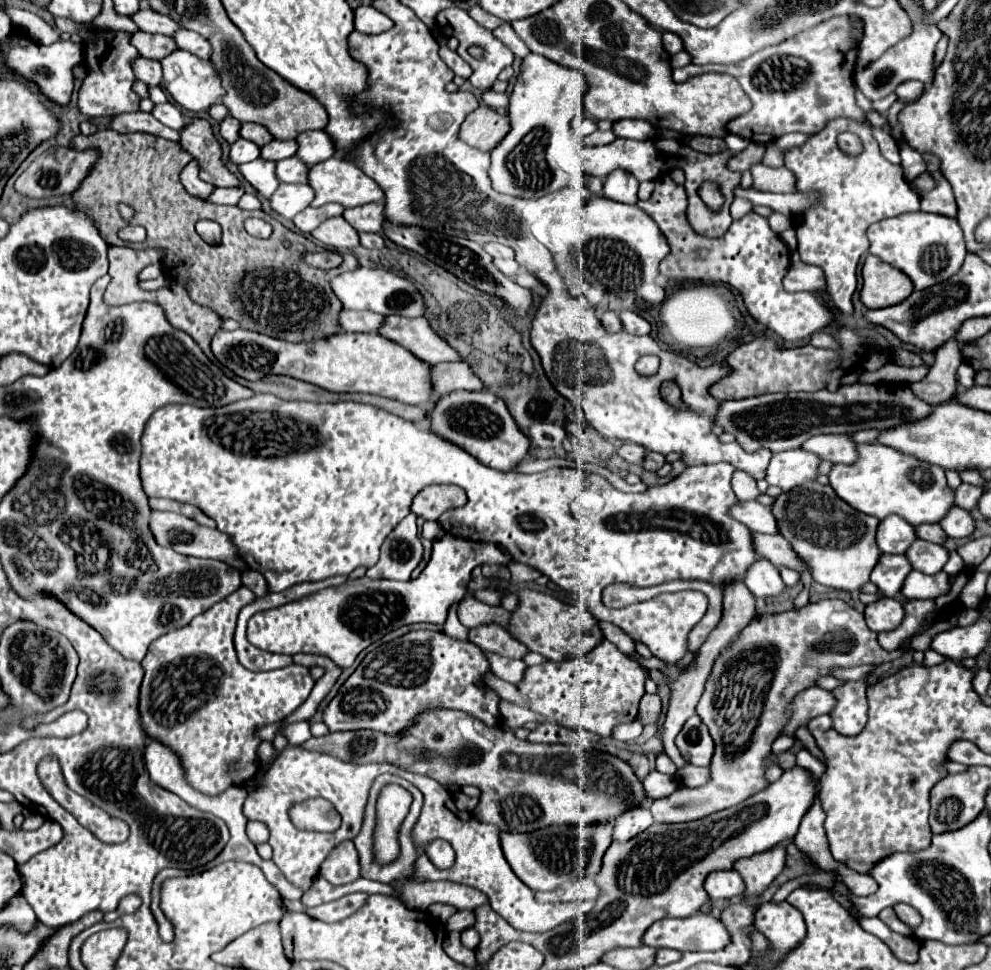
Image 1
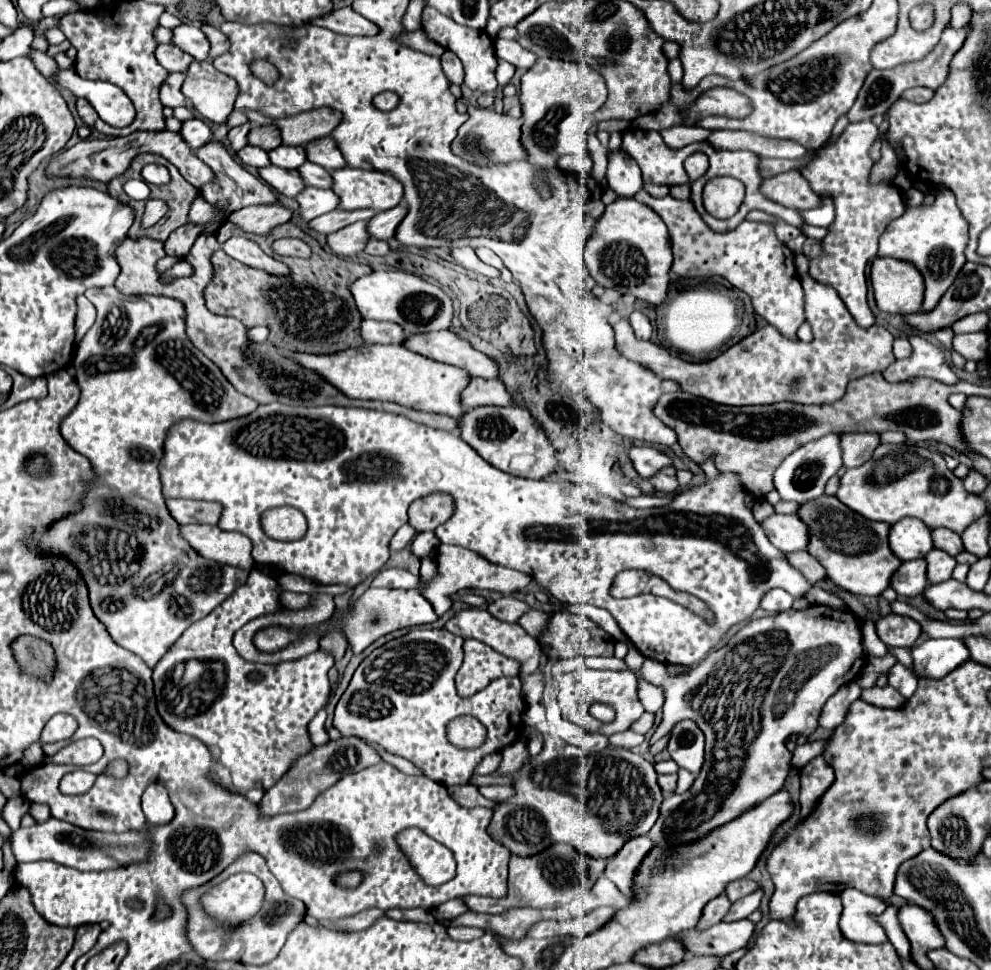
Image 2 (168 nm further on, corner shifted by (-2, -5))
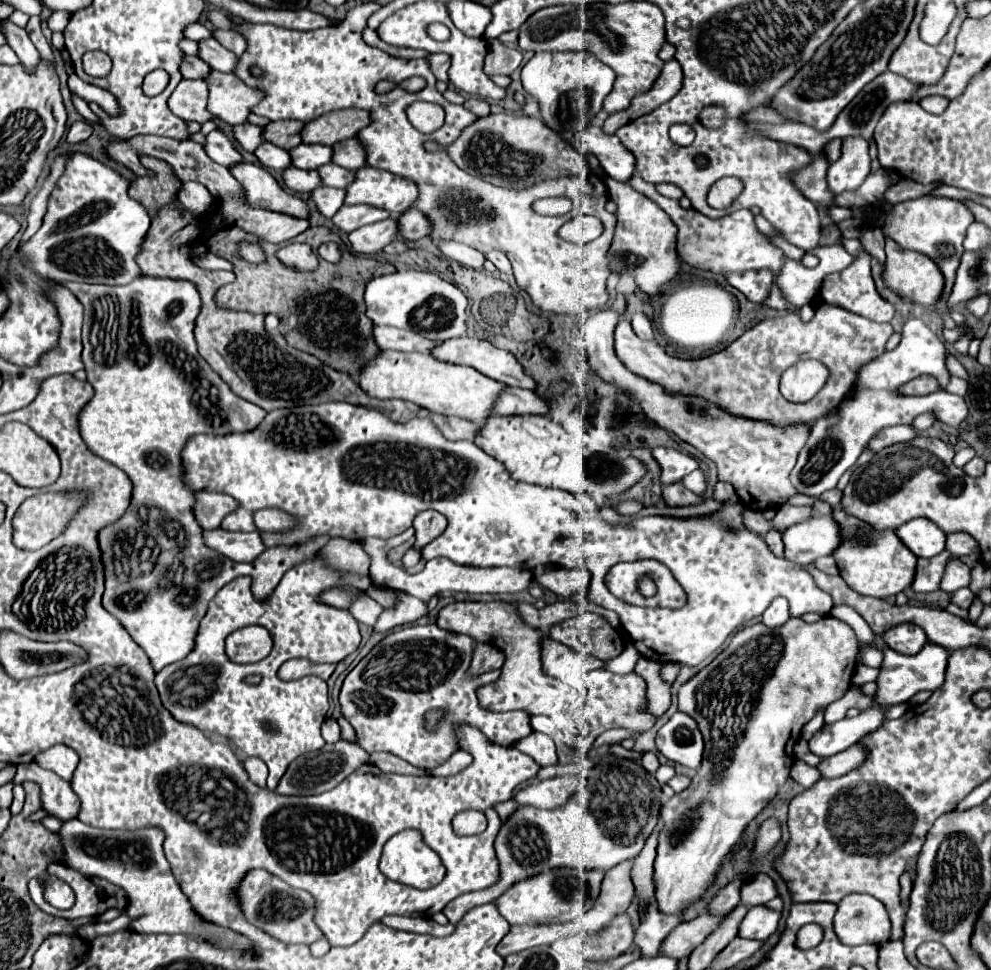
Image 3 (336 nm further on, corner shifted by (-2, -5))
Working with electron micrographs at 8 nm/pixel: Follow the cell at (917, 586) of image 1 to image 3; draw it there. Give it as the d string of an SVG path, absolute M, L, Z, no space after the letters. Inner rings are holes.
M961 588L961 590L955 590L951 594L951 602L961 606L961 608L969 608L971 602L973 602L973 592L969 588Z

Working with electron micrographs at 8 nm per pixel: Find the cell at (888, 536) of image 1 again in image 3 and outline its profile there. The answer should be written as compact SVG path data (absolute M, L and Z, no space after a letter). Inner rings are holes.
M913 518L899 526L895 534L919 558L933 558L945 550L945 532L927 518Z

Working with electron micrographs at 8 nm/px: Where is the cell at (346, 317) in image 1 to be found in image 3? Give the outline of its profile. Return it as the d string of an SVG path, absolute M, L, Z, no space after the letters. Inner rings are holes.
M373 326L375 342L381 350L401 350L401 352L431 352L433 340L423 338L411 330L399 330L393 326Z

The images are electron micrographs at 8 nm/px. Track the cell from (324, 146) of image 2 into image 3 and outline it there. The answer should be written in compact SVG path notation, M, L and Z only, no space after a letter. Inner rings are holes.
M355 138L345 140L345 142L337 142L337 146L333 146L333 162L347 168L347 170L353 170L353 172L367 164L365 152Z

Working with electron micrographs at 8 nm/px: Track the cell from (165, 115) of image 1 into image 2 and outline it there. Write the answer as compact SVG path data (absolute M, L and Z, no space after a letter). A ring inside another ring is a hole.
M195 118L195 120L187 120L187 122L183 124L181 136L185 138L185 142L189 144L191 150L199 150L201 146L205 146L207 142L213 140L211 128L209 128L203 120L199 120L199 118Z

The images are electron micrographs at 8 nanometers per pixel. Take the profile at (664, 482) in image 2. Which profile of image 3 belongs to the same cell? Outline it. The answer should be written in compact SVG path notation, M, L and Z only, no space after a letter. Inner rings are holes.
M673 482L673 484L669 484L669 486L663 486L663 494L661 494L663 498L665 498L665 502L669 504L669 506L685 506L685 504L697 504L697 502L701 502L701 498L697 496L697 494L693 494L693 492L689 492L681 482Z

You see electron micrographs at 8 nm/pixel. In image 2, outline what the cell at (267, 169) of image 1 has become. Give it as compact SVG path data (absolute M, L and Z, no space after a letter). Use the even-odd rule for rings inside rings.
M267 166L267 168L259 170L259 176L267 184L271 184L279 194L289 196L289 198L295 198L305 188L305 182L301 180L301 174L297 170L285 170L285 168L279 168L279 166Z

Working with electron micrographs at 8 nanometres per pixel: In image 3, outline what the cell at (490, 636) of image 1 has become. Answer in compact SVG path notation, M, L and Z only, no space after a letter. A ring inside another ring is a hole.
M475 644L471 666L469 666L469 676L485 674L485 672L491 672L491 670L501 670L503 662L505 662L505 658L503 658L501 650L497 650L497 646Z

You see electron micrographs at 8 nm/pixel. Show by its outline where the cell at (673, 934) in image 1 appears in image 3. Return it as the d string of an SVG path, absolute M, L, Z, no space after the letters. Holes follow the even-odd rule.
M753 906L749 908L747 916L743 918L739 926L739 938L751 938L751 940L767 940L777 924L781 914L775 910L769 910L765 906Z

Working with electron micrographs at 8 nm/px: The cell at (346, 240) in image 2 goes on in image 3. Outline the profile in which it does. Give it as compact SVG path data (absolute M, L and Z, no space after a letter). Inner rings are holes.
M381 220L377 224L367 224L347 234L351 252L355 254L377 254L397 236L397 220Z

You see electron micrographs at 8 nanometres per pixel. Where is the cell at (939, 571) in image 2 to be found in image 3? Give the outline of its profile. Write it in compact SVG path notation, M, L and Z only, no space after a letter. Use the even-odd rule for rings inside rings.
M949 558L947 566L945 566L945 574L941 578L941 590L943 592L955 592L963 586L969 584L969 566L965 566L961 560L957 558Z

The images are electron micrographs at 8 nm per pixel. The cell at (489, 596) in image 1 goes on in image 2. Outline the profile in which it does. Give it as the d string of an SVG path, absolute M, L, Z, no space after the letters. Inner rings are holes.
M503 596L503 598L495 600L495 602L491 602L487 610L495 618L501 618L505 622L517 622L523 614L527 614L531 610L531 606L521 602L521 600L517 600L517 598L513 598L513 596Z

